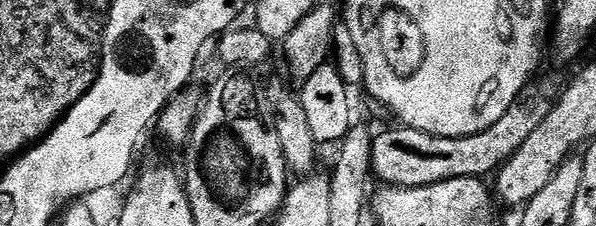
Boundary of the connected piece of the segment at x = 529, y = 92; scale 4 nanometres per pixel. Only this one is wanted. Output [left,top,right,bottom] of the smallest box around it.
[372,79,558,188]

